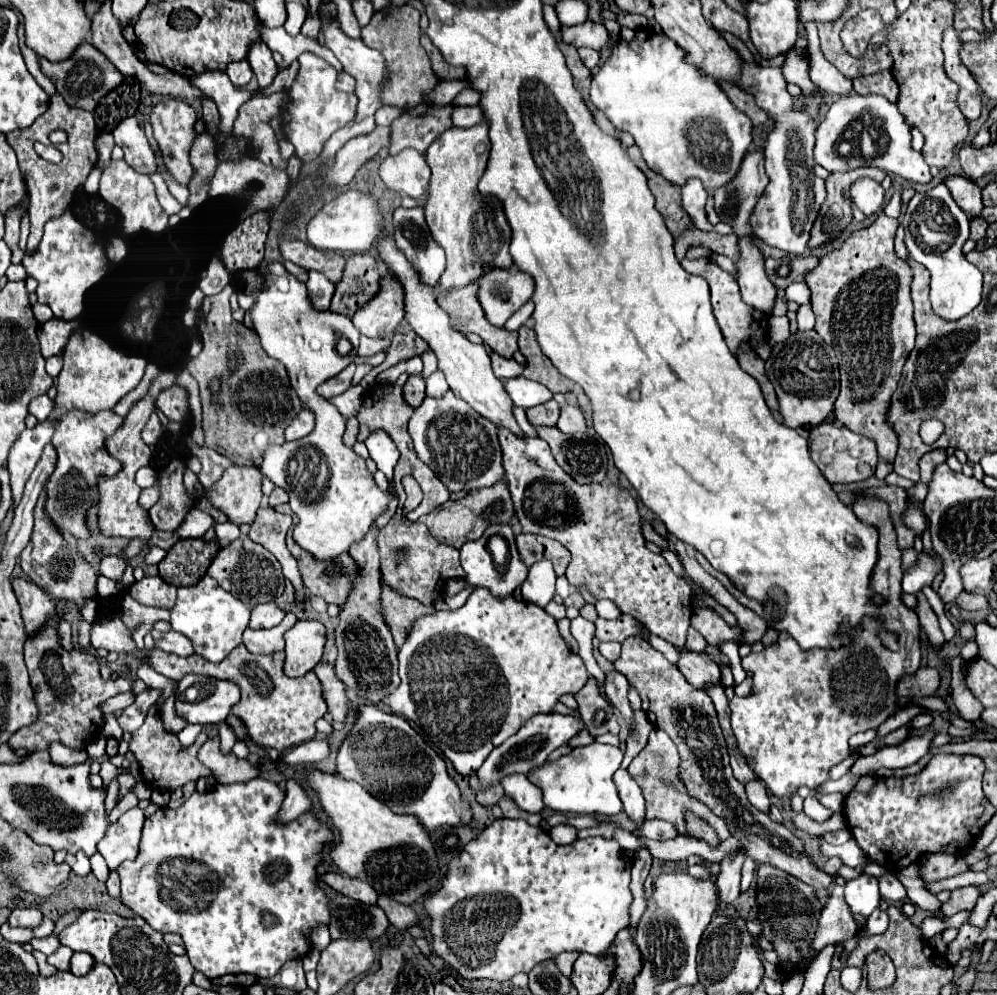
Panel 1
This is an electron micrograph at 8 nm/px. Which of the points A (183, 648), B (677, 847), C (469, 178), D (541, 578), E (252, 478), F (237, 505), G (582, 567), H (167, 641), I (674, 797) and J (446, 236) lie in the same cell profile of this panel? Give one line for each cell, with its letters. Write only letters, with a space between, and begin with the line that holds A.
A H
B
C J
D
E F
G
I

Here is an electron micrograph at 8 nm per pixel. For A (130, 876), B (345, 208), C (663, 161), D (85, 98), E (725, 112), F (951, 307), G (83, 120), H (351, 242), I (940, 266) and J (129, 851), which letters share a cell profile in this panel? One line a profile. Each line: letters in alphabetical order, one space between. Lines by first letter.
A
B H
C E
D
F I
G
J

